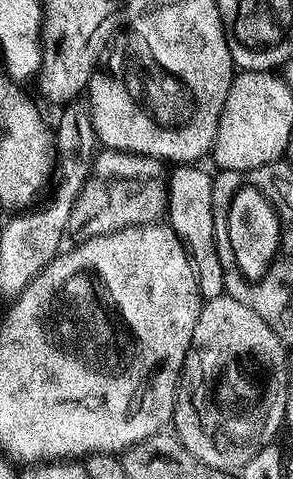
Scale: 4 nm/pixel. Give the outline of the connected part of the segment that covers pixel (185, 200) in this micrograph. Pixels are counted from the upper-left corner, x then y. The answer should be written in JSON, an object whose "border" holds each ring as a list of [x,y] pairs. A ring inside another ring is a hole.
{"border":[[[185,163],[168,176],[167,221],[177,232],[177,237],[185,244],[189,260],[197,276],[197,286],[205,301],[210,301],[225,293],[223,263],[219,263],[219,251],[215,243],[215,215],[211,207],[211,187],[213,178],[207,172],[197,169],[196,164]]]}

